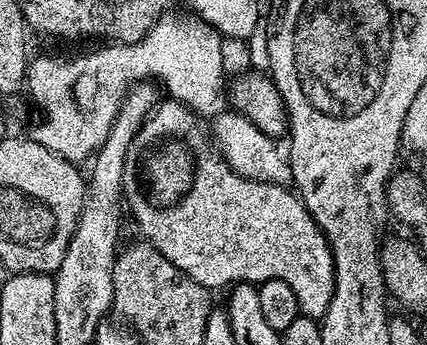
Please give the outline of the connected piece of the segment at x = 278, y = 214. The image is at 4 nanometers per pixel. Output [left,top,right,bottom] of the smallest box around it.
[122,97,336,320]

